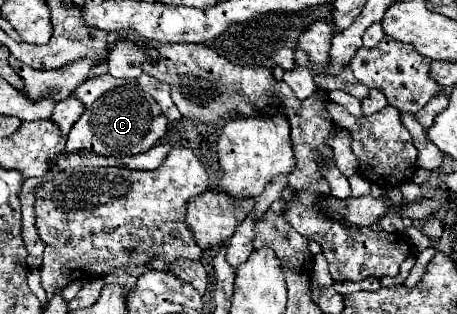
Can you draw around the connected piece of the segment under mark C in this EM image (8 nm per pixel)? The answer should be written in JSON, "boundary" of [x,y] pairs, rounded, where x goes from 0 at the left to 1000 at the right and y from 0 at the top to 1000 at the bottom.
{"boundary":[[[302,271],[298,277],[254,277],[228,296],[201,341],[188,341],[179,373],[149,424],[149,455],[140,487],[158,481],[210,481],[228,500],[280,500],[333,475],[363,430],[363,379],[346,328],[319,303]]]}

